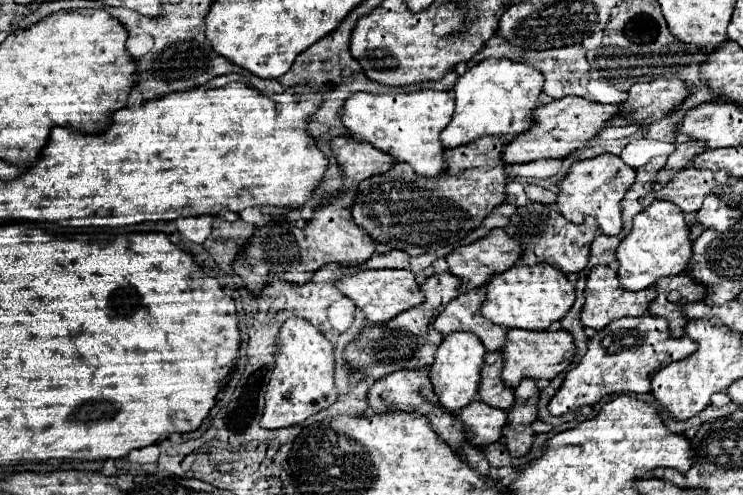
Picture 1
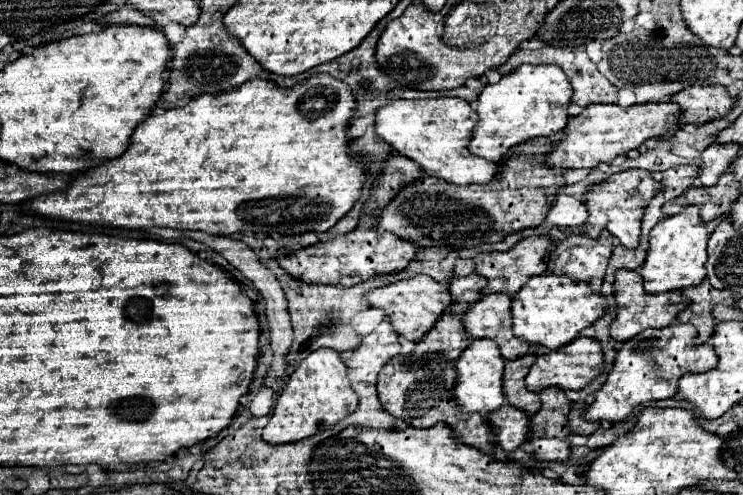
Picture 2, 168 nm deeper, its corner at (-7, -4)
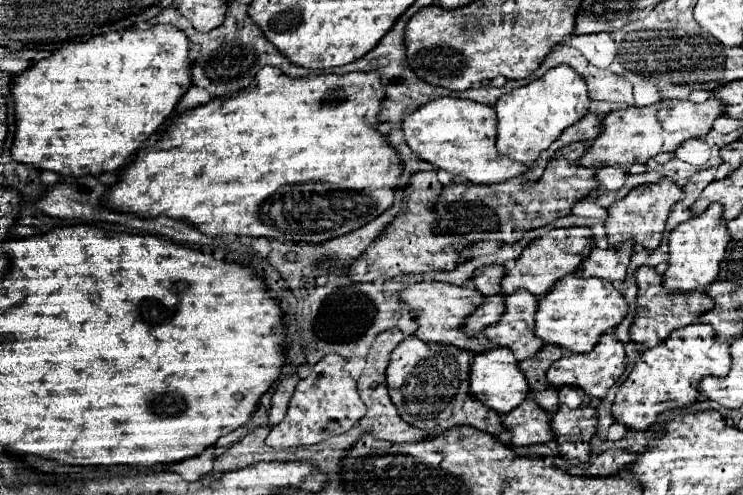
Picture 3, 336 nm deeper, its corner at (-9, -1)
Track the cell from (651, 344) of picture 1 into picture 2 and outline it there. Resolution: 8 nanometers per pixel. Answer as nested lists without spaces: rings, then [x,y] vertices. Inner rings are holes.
[[[673,324],[665,330],[645,330],[637,338],[623,344],[617,352],[615,366],[595,396],[595,402],[587,408],[585,418],[589,422],[609,420],[625,422],[631,418],[633,408],[651,400],[665,400],[677,394],[677,382],[683,374],[697,374],[717,368],[717,354],[711,344],[695,344],[697,330],[691,324]]]

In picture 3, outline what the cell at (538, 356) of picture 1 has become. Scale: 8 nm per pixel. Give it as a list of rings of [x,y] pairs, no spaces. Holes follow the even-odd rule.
[[[611,337],[607,343],[597,343],[589,353],[571,353],[571,355],[563,355],[563,359],[557,359],[553,367],[547,371],[547,381],[553,387],[561,387],[561,385],[579,387],[589,397],[601,399],[607,395],[609,387],[621,377],[623,371],[625,371],[623,343]]]

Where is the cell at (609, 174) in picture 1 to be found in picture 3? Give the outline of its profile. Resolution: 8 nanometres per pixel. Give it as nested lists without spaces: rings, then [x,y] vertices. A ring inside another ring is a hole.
[[[661,177],[661,181],[657,181],[657,183],[633,187],[623,199],[619,199],[611,207],[607,207],[605,231],[607,231],[609,245],[619,245],[619,243],[625,243],[631,239],[645,249],[655,249],[661,243],[661,233],[665,231],[667,215],[669,215],[673,203],[677,203],[679,199],[683,199],[681,187],[667,177]]]

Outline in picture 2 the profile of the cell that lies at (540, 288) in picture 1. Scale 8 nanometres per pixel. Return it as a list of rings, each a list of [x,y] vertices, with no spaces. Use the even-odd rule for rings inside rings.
[[[543,274],[533,276],[523,290],[513,298],[513,334],[531,344],[541,344],[549,350],[559,350],[573,342],[583,328],[597,322],[607,310],[607,300],[587,282],[573,282],[565,276]]]

